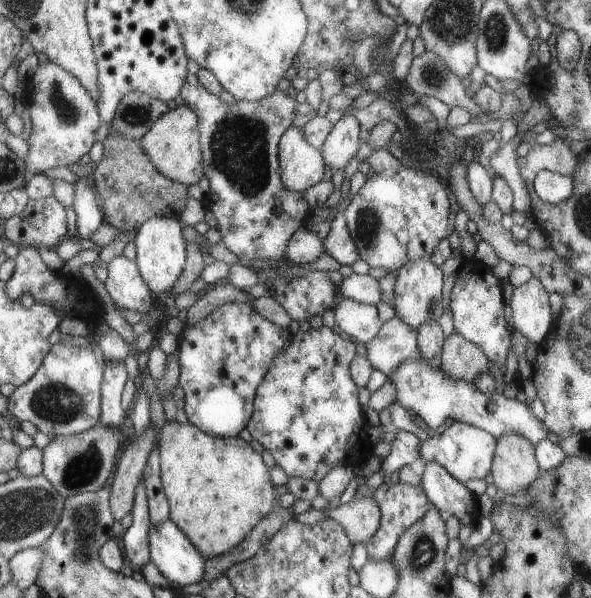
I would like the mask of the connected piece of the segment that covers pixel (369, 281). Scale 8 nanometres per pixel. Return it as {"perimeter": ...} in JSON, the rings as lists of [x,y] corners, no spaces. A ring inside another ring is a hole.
{"perimeter":[[[352,273],[343,277],[339,284],[341,298],[351,298],[363,303],[380,304],[382,290],[376,278],[362,273]]]}

